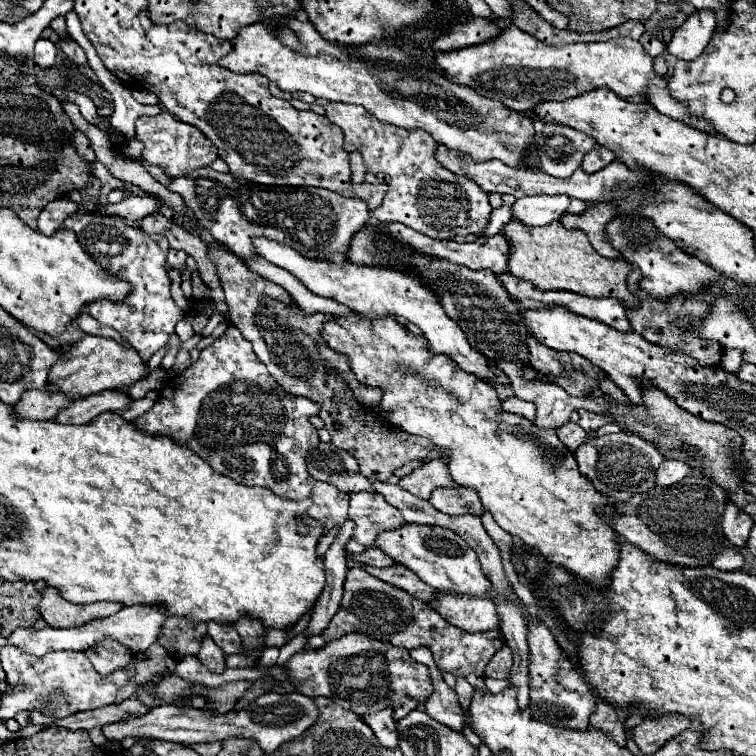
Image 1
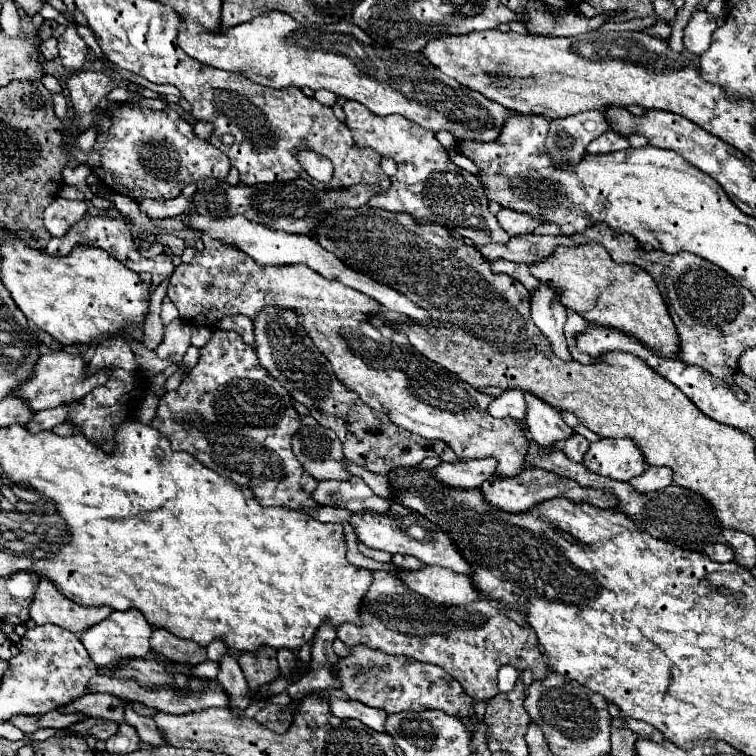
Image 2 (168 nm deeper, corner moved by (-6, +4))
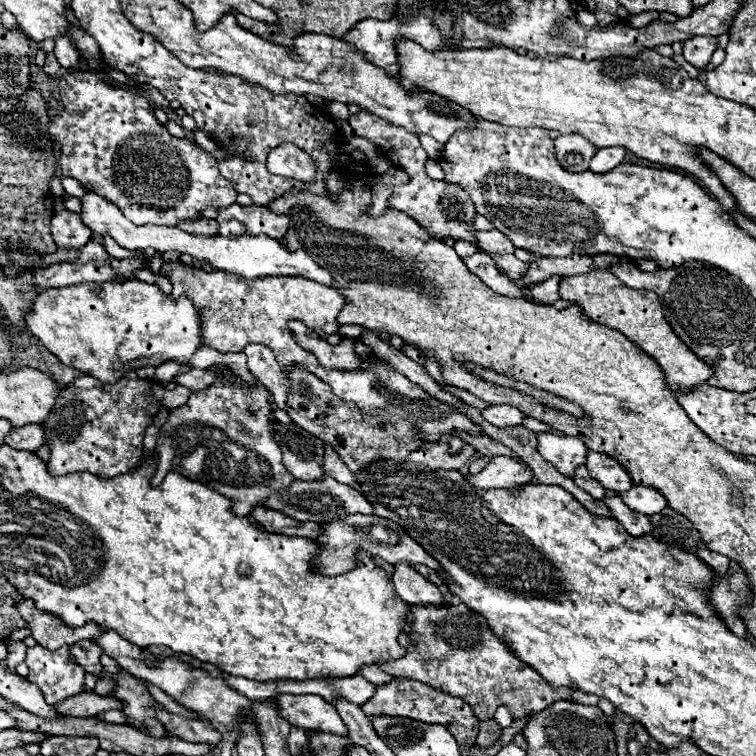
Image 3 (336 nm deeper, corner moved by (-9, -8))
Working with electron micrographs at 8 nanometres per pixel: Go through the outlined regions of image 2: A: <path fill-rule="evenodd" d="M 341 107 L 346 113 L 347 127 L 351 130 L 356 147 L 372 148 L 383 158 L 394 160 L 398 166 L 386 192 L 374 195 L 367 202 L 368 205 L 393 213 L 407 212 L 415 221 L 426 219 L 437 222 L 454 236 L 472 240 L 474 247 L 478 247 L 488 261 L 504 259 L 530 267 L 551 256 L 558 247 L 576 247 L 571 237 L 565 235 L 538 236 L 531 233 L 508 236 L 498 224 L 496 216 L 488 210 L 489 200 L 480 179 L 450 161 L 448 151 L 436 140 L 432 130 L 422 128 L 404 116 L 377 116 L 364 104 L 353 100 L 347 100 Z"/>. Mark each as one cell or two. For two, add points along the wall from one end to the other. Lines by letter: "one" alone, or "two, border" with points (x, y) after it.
A: two, border (511, 237), (505, 244), (493, 242), (478, 247)

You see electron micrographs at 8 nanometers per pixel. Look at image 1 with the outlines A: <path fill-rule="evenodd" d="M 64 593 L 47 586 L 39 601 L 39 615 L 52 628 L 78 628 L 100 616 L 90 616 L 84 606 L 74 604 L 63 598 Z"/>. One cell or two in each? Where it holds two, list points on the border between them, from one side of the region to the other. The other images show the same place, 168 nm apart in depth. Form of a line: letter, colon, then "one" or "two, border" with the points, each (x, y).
A: one

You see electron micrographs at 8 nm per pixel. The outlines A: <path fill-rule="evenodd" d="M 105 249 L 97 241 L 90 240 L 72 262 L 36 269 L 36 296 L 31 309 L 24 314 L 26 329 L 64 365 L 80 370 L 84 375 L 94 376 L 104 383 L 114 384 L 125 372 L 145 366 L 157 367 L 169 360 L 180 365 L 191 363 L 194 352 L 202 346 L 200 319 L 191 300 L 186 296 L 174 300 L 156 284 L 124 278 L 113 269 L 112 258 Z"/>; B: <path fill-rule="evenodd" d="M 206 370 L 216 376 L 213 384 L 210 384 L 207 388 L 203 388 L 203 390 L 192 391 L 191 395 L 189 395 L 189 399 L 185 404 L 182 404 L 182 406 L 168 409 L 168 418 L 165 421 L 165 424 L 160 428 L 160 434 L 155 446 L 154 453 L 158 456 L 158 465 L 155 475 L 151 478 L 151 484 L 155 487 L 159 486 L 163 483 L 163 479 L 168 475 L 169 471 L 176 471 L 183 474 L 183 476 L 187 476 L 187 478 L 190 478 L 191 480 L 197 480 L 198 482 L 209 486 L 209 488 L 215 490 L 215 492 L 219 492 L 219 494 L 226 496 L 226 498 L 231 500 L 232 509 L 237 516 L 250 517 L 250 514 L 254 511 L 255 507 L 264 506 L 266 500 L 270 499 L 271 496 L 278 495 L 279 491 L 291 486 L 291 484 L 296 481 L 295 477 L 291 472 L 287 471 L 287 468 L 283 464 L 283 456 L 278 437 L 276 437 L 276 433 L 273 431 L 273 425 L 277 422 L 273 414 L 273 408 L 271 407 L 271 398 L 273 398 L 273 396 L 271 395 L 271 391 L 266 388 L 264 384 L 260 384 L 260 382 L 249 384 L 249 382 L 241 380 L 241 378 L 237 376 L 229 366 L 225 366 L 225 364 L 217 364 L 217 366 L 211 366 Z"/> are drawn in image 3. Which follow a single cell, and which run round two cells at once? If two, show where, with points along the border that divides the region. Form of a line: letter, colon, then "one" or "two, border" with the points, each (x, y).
A: two, border (125, 280), (82, 281), (60, 287), (41, 287), (36, 291)
B: one

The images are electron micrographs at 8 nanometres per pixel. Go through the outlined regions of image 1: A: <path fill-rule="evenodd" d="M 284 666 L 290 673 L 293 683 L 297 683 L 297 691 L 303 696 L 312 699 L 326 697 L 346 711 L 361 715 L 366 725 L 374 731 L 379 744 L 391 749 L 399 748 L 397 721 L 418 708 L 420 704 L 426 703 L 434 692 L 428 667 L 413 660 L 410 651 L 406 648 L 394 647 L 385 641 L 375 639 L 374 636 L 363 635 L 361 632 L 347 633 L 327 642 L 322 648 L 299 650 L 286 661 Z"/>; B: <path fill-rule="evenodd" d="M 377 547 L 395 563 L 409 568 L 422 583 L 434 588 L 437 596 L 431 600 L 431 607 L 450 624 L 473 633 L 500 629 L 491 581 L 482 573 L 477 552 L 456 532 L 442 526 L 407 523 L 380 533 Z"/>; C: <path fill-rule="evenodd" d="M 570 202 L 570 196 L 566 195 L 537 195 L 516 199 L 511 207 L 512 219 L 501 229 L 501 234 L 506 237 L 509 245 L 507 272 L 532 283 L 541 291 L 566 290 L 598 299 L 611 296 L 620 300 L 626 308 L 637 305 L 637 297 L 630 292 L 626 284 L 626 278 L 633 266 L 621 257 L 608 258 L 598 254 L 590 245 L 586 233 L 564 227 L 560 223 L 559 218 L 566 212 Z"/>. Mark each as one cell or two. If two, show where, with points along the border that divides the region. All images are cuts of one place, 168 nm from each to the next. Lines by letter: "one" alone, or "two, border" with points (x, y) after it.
A: two, border (361, 715), (388, 707), (391, 715), (397, 720)
B: two, border (436, 591), (444, 590), (460, 594), (479, 595), (481, 597), (488, 597), (492, 601)
C: two, border (512, 219), (516, 218), (527, 226), (543, 225), (550, 221), (558, 220)

